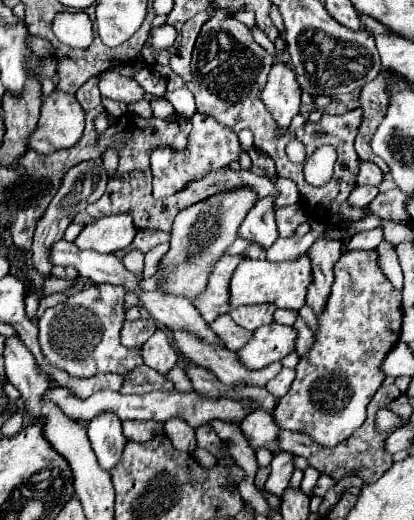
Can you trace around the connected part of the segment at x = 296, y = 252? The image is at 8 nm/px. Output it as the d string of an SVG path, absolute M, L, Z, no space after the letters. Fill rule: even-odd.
M315 220L311 225L311 231L305 237L287 237L287 239L277 239L269 249L267 249L267 259L269 261L295 261L303 257L309 249L309 245L323 234L327 225Z

